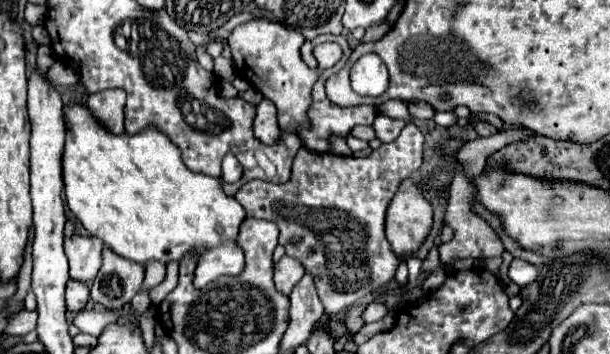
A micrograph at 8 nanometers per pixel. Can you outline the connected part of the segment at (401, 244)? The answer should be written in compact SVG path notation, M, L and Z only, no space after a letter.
M406 178L402 180L402 184L398 186L398 192L394 194L388 212L386 212L386 238L392 246L392 250L398 256L408 256L412 252L418 250L418 246L424 242L424 238L428 236L432 228L432 206L426 200L426 196L422 196L422 188L418 188L418 182Z

